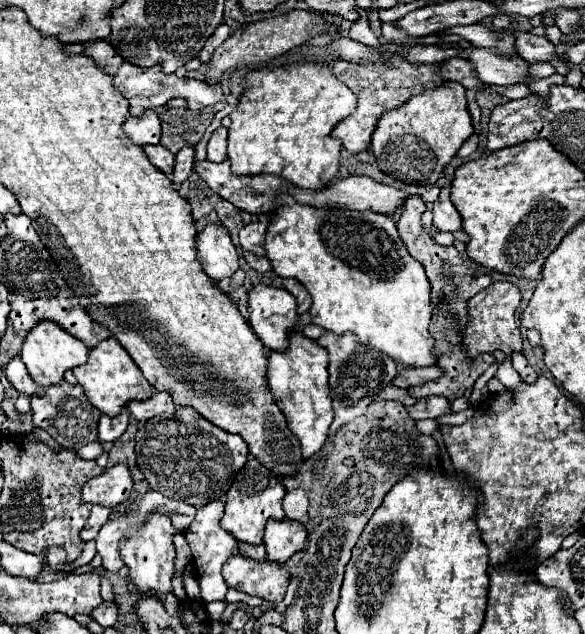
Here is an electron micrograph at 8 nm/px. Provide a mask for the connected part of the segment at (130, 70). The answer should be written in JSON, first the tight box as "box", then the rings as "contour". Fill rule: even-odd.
{"box":[95,54,223,116],"contour":[[[117,54],[115,56],[103,56],[101,60],[97,56],[95,64],[113,78],[115,90],[119,90],[129,100],[131,116],[141,116],[145,110],[165,106],[171,98],[183,98],[183,100],[187,100],[187,104],[189,104],[191,110],[201,110],[205,106],[217,104],[221,100],[221,96],[223,96],[219,84],[207,84],[207,82],[193,80],[193,78],[179,78],[177,74],[163,74],[163,70],[159,66],[139,68],[139,66],[123,60]]]}

